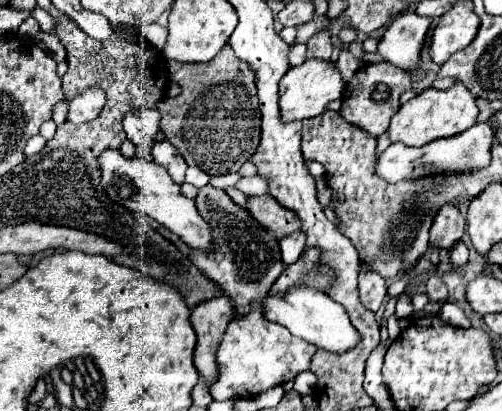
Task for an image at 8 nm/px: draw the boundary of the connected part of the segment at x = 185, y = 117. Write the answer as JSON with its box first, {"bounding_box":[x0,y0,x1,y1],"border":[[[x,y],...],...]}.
{"bounding_box":[158,44,260,176],"border":[[[224,44],[222,50],[210,62],[204,62],[204,64],[182,64],[182,62],[176,62],[176,60],[168,60],[168,76],[180,86],[182,92],[176,98],[162,98],[158,102],[158,112],[162,114],[162,118],[160,118],[160,130],[164,132],[164,136],[176,146],[176,150],[184,156],[184,160],[186,160],[188,166],[198,166],[208,176],[224,176],[224,174],[230,174],[230,172],[238,172],[240,166],[246,160],[250,160],[252,154],[256,152],[256,148],[260,146],[260,110],[258,110],[258,96],[256,96],[254,76],[252,76],[252,70],[248,68],[248,64],[244,64],[242,60],[236,60],[230,44]]]}

